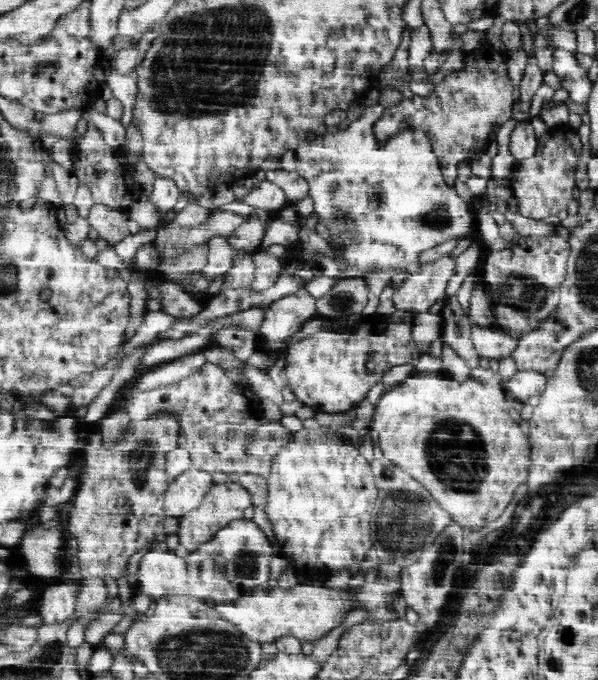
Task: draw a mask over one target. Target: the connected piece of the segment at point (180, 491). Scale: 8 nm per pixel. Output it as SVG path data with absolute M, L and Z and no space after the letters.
M194 466L170 479L164 504L166 516L180 518L198 508L213 484L212 472Z

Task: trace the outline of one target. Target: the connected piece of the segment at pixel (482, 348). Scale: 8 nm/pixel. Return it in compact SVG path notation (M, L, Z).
M471 326L471 341L481 358L489 358L493 362L508 357L515 347L516 337L504 333L497 327Z

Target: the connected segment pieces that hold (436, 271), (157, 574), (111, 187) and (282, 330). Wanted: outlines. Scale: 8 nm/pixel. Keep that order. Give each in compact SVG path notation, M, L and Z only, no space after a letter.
M448 253L433 263L426 263L419 273L407 276L403 283L396 285L393 298L396 308L410 313L428 310L438 299L445 298L446 284L456 274L458 274L458 258L454 254Z
M245 517L220 528L214 538L199 544L187 557L170 550L164 538L154 539L140 558L134 592L155 598L185 594L204 602L212 599L226 602L250 588L266 586L270 577L270 561L275 554L266 532L254 520Z
M92 125L82 133L83 140L73 148L73 172L79 179L79 183L86 184L92 193L96 204L105 204L112 208L127 211L133 202L144 197L144 188L134 178L134 167L130 162L130 156L124 148L112 148L104 142L100 131Z
M298 286L295 291L269 304L259 334L264 333L270 339L286 342L306 321L318 314L316 304L316 296L305 286Z

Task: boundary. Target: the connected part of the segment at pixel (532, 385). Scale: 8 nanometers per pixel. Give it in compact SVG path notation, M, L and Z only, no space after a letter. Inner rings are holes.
M517 370L505 381L497 379L510 400L527 402L532 396L540 396L545 388L546 378L542 373L530 370Z

